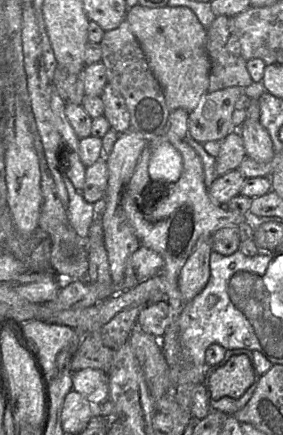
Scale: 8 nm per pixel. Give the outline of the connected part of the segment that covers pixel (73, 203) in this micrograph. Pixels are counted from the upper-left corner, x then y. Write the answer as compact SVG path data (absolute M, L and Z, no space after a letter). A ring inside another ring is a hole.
M66 175L64 185L68 193L67 216L70 227L79 236L88 238L90 226L96 218L95 207L84 199L82 191L76 190Z

